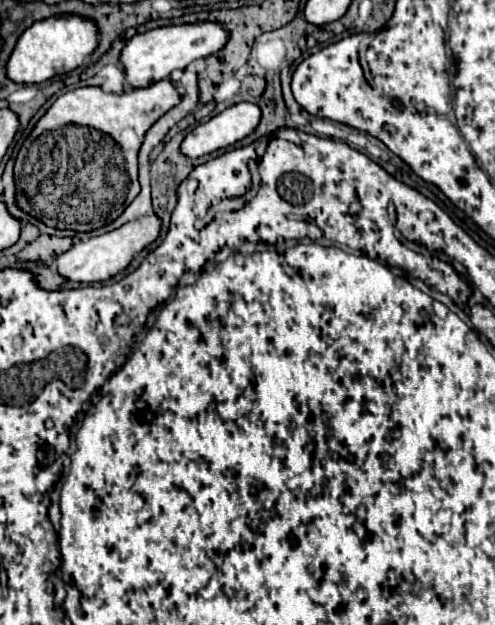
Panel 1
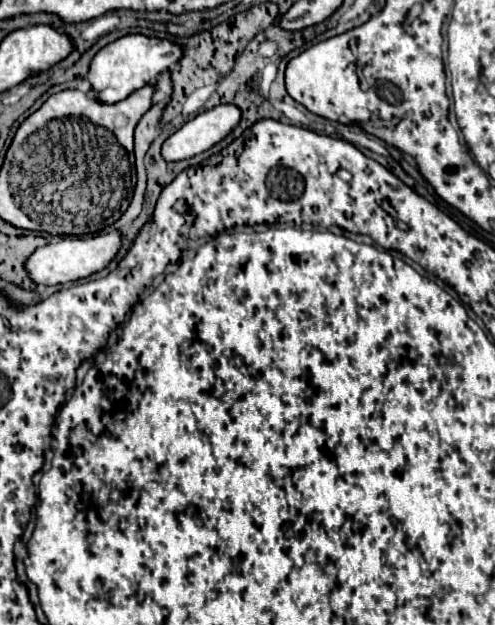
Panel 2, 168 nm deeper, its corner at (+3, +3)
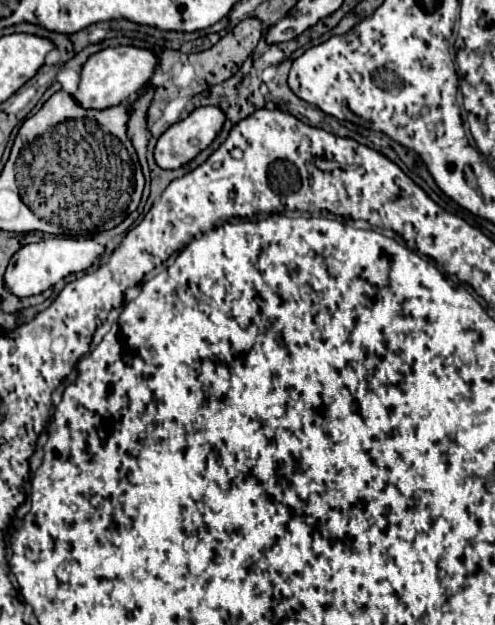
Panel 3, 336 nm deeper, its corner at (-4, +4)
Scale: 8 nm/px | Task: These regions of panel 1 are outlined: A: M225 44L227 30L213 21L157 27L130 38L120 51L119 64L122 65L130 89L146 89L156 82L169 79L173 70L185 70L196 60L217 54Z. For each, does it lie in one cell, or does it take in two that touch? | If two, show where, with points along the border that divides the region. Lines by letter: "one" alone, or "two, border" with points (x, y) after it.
A: one

